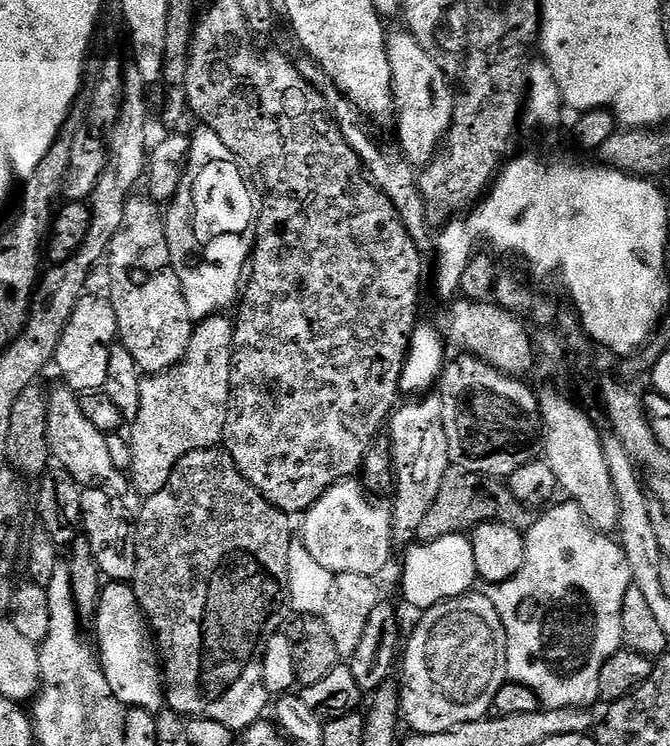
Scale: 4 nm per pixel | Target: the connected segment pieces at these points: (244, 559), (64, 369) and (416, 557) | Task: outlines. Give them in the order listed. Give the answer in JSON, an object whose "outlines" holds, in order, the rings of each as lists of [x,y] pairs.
{"outlines":[[[[217,446],[214,448],[203,448],[197,452],[186,454],[186,458],[182,458],[176,463],[176,468],[172,472],[172,477],[168,479],[168,484],[164,490],[159,490],[158,494],[147,497],[143,501],[144,509],[140,512],[140,520],[138,516],[138,544],[142,549],[142,576],[144,580],[144,592],[142,588],[142,607],[146,613],[147,619],[150,621],[151,631],[154,633],[155,639],[158,641],[159,647],[162,649],[162,664],[166,669],[166,704],[173,713],[179,714],[184,718],[199,718],[202,720],[213,720],[214,722],[222,722],[222,726],[231,728],[233,730],[247,730],[261,719],[260,716],[264,712],[264,707],[268,704],[270,693],[264,687],[264,655],[266,654],[266,646],[268,639],[277,635],[281,631],[280,628],[284,624],[284,611],[289,611],[290,608],[290,589],[288,583],[290,582],[290,566],[292,565],[292,557],[294,555],[294,547],[292,548],[292,524],[289,513],[283,512],[281,508],[276,508],[263,496],[255,486],[244,477],[240,472],[240,467],[237,466],[236,460],[231,454],[231,451],[225,450],[223,447]]],[[[85,294],[80,299],[62,338],[58,342],[54,357],[55,367],[60,367],[60,372],[64,375],[63,383],[73,392],[77,394],[95,393],[105,387],[103,384],[109,383],[111,352],[117,343],[119,330],[120,323],[116,317],[116,307],[112,304],[111,299],[104,297],[103,300],[102,297],[92,296],[92,294]]],[[[467,535],[437,536],[423,541],[425,544],[413,543],[408,557],[404,560],[404,596],[419,610],[433,608],[435,604],[442,604],[445,600],[453,600],[459,596],[467,596],[473,591],[472,583],[478,580],[476,566],[476,547]]]]}

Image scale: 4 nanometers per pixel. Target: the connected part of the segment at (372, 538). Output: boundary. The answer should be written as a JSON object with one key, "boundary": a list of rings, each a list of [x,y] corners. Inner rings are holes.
{"boundary":[[[349,478],[341,482],[341,484],[336,484],[334,487],[322,497],[321,500],[315,504],[312,508],[309,508],[307,512],[303,513],[302,520],[304,520],[304,544],[303,547],[314,556],[317,561],[321,564],[323,568],[328,569],[334,574],[343,574],[349,572],[350,574],[366,574],[373,578],[379,577],[379,572],[387,566],[392,560],[392,528],[394,529],[394,512],[391,507],[388,508],[380,500],[375,500],[362,485],[359,484],[359,479]]]}

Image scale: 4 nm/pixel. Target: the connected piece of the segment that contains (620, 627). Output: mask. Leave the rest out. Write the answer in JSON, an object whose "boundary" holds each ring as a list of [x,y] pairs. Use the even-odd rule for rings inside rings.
{"boundary":[[[572,502],[567,504],[557,503],[549,507],[548,512],[532,529],[527,529],[526,539],[528,541],[528,560],[522,571],[514,578],[503,580],[500,584],[489,583],[486,594],[494,602],[498,614],[504,617],[504,625],[508,631],[508,674],[517,684],[525,684],[537,693],[543,705],[548,708],[586,708],[595,705],[596,699],[601,699],[600,675],[604,673],[604,667],[615,652],[621,651],[625,643],[624,635],[624,599],[628,589],[633,587],[634,573],[632,566],[627,560],[627,554],[617,541],[611,540],[611,535],[599,531],[589,523],[582,509]]]}

